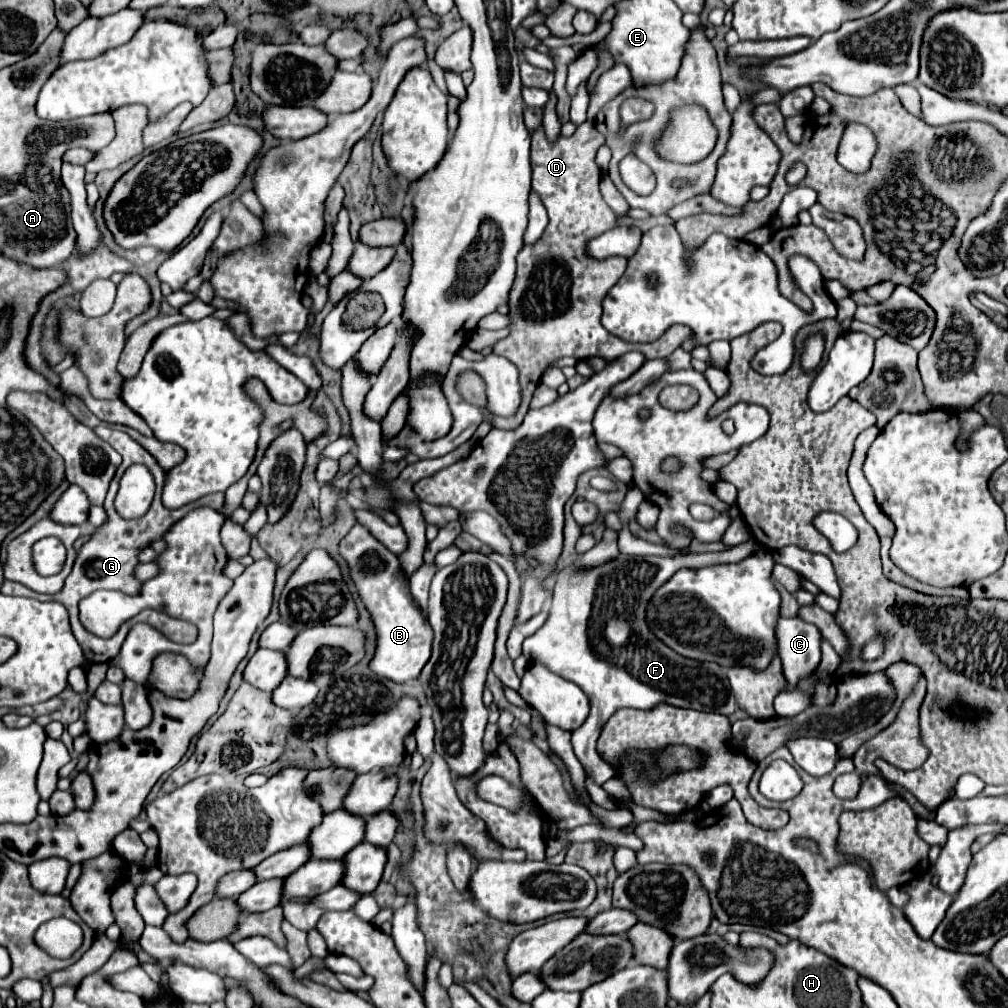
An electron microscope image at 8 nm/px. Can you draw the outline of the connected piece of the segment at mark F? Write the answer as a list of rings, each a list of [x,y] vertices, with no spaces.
[[[749,539],[733,549],[717,553],[675,557],[619,555],[615,561],[589,571],[571,567],[557,575],[549,619],[539,631],[523,641],[523,655],[529,661],[543,663],[553,673],[567,677],[587,693],[591,713],[585,723],[573,731],[571,743],[577,759],[591,773],[597,785],[603,785],[615,775],[615,769],[599,757],[595,741],[607,719],[617,709],[631,707],[647,711],[659,703],[667,703],[681,709],[713,711],[721,715],[731,715],[735,711],[737,705],[725,669],[717,663],[703,663],[683,657],[659,641],[647,625],[647,605],[653,593],[679,569],[739,563],[753,553],[753,547],[755,543]]]

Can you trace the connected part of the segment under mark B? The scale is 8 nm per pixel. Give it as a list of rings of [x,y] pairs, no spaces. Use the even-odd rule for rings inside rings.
[[[359,523],[353,525],[353,529],[341,541],[339,549],[341,555],[347,559],[357,591],[375,621],[377,651],[371,661],[371,671],[395,683],[407,683],[417,679],[421,669],[431,657],[433,633],[427,615],[423,613],[423,609],[419,609],[419,603],[415,603],[411,597],[409,579],[403,573],[397,555],[391,553]]]

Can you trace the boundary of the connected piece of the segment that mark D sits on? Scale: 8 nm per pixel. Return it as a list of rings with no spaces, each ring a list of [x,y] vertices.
[[[585,121],[569,139],[559,137],[557,143],[549,143],[543,129],[533,133],[533,189],[541,195],[541,201],[547,207],[549,225],[537,243],[525,245],[517,255],[517,277],[509,291],[511,333],[493,347],[493,353],[503,355],[517,365],[523,401],[509,419],[495,417],[493,427],[519,427],[529,409],[533,389],[539,385],[547,365],[557,359],[555,351],[561,351],[561,357],[569,355],[575,359],[601,357],[605,361],[615,361],[629,351],[641,351],[647,359],[665,359],[691,337],[691,329],[685,325],[671,325],[671,329],[667,329],[663,337],[653,343],[627,343],[607,333],[607,329],[601,325],[603,297],[627,269],[627,259],[623,257],[593,261],[585,255],[587,241],[605,233],[607,229],[613,229],[617,221],[617,215],[609,209],[599,191],[601,169],[595,163],[595,155],[603,143],[605,137],[595,129],[593,121]]]

